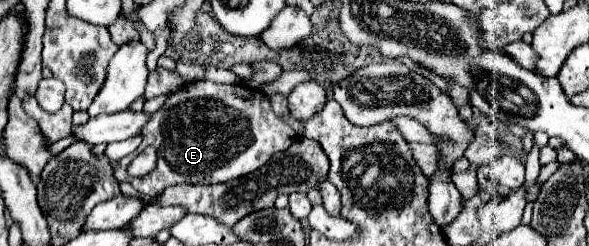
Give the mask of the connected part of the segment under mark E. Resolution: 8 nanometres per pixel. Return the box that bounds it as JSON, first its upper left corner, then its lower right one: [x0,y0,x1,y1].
[114,81,298,197]

